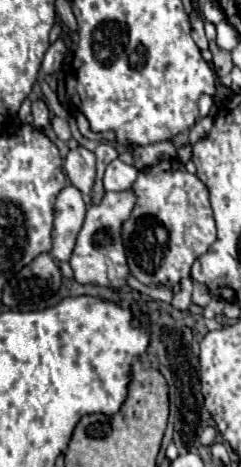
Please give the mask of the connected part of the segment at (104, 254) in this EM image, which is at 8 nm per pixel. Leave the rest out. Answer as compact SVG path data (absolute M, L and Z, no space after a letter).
M129 188L123 192L105 192L99 204L87 206L87 216L77 236L77 244L69 262L75 272L75 280L79 284L97 284L97 286L113 288L113 290L121 290L125 286L125 280L129 276L129 266L125 258L121 226L125 218L129 218L135 206L135 200L137 196L133 194L133 188Z

